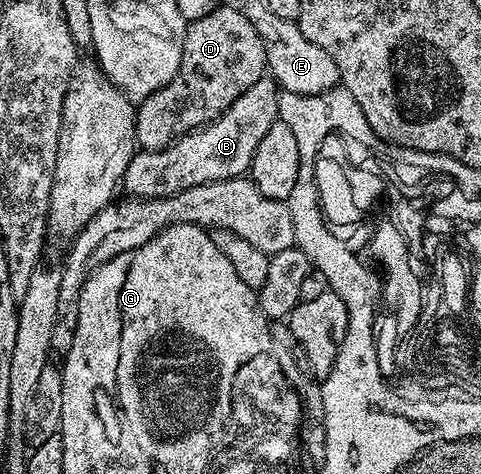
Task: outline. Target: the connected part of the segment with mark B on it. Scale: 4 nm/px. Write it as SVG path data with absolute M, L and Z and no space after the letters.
M262 78L251 86L217 120L182 136L180 140L168 144L166 148L157 148L153 152L134 151L131 162L125 171L123 188L133 198L159 198L187 190L196 184L211 184L219 180L234 180L236 176L245 176L253 164L255 150L259 142L267 135L267 130L279 117L277 107L281 97L279 85L272 78Z

